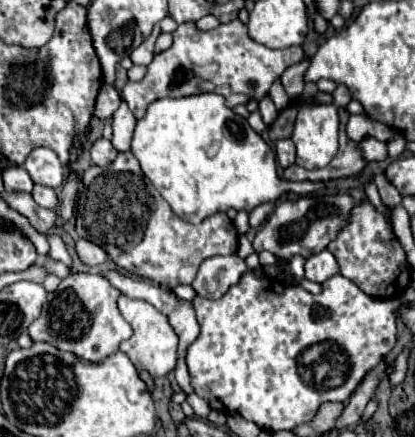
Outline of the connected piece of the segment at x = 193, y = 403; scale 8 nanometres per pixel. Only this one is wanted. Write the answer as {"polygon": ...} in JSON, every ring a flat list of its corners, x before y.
{"polygon":[[190,393,188,397,186,397,186,401,190,403,190,407,194,409,194,415,196,417,202,417,202,419,206,419,208,417,208,413,210,413,210,407,206,405,206,401,202,401,196,393]]}

